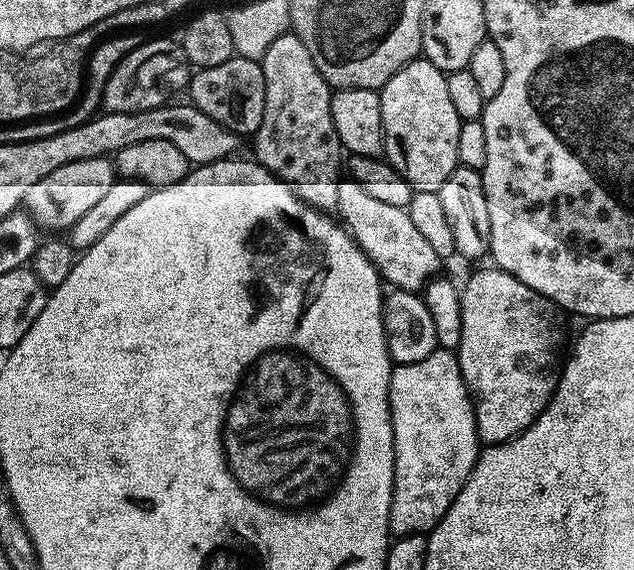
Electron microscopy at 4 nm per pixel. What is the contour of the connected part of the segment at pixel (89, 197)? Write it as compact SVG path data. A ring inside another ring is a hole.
M107 157L84 158L80 162L68 162L60 170L52 170L32 190L28 190L24 201L25 211L39 229L62 228L69 230L86 211L108 191L116 179L116 168Z

